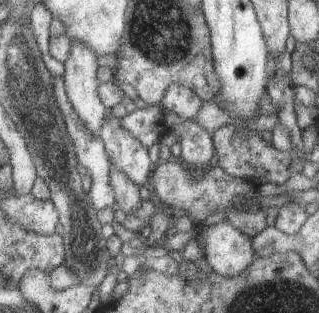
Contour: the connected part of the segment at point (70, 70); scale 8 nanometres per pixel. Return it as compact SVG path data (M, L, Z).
M71 39L71 52L69 52L69 58L63 62L64 75L62 76L65 81L67 98L73 105L74 111L88 128L90 134L95 135L99 134L104 125L105 114L109 112L97 92L97 86L99 86L100 83L97 78L97 70L99 70L97 57L98 55L95 54L89 46L85 46L85 44L79 42L79 40Z

